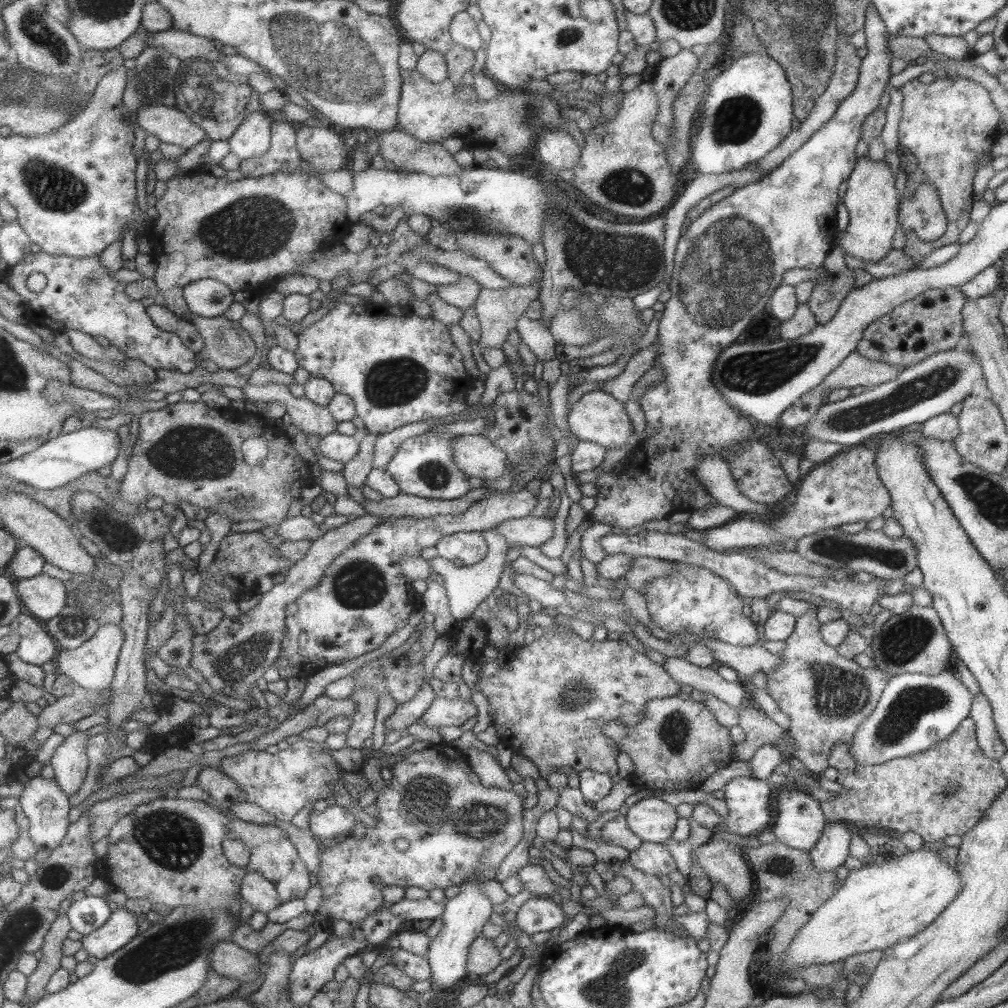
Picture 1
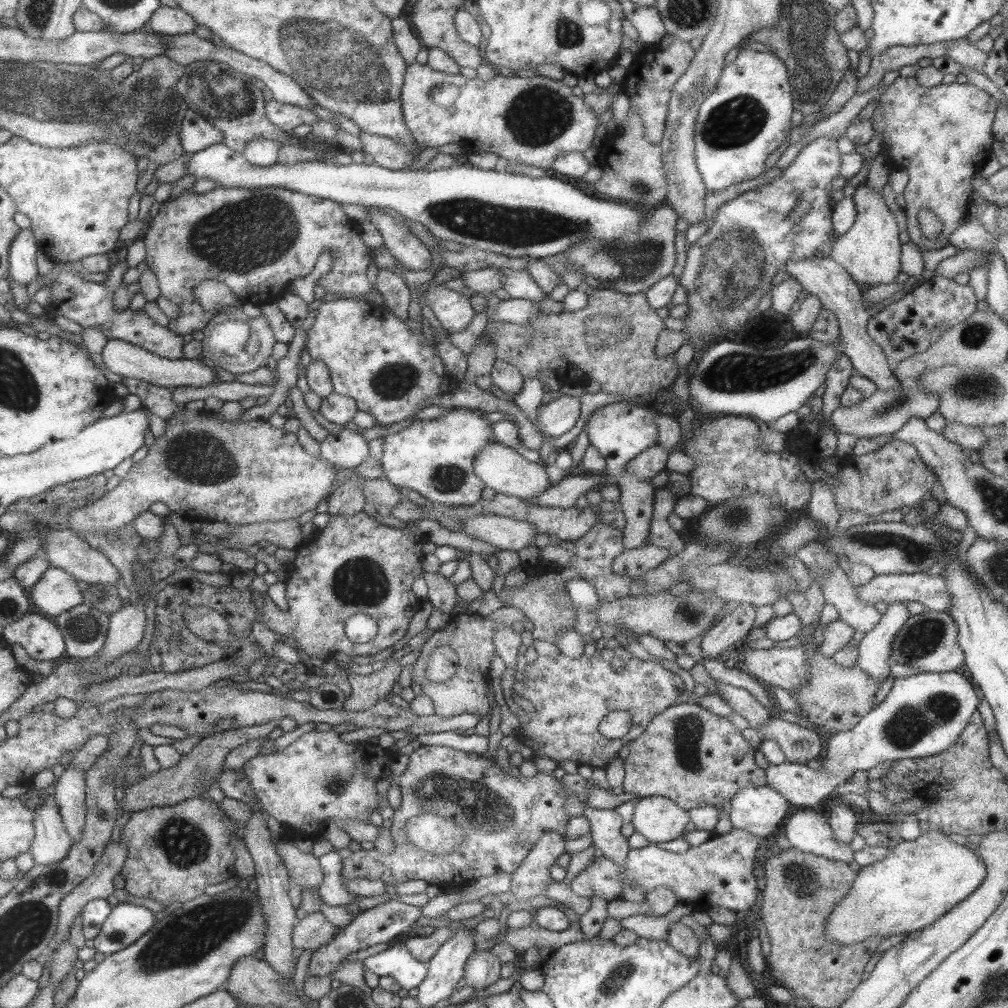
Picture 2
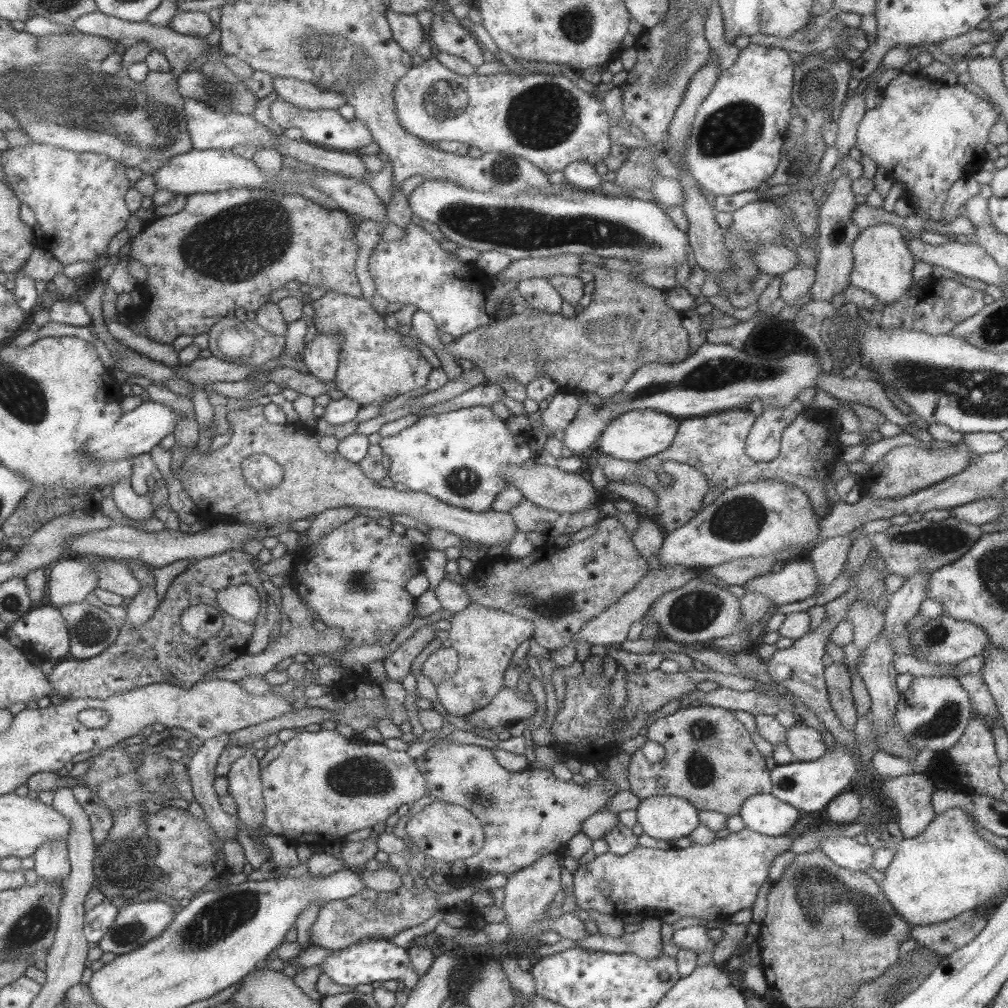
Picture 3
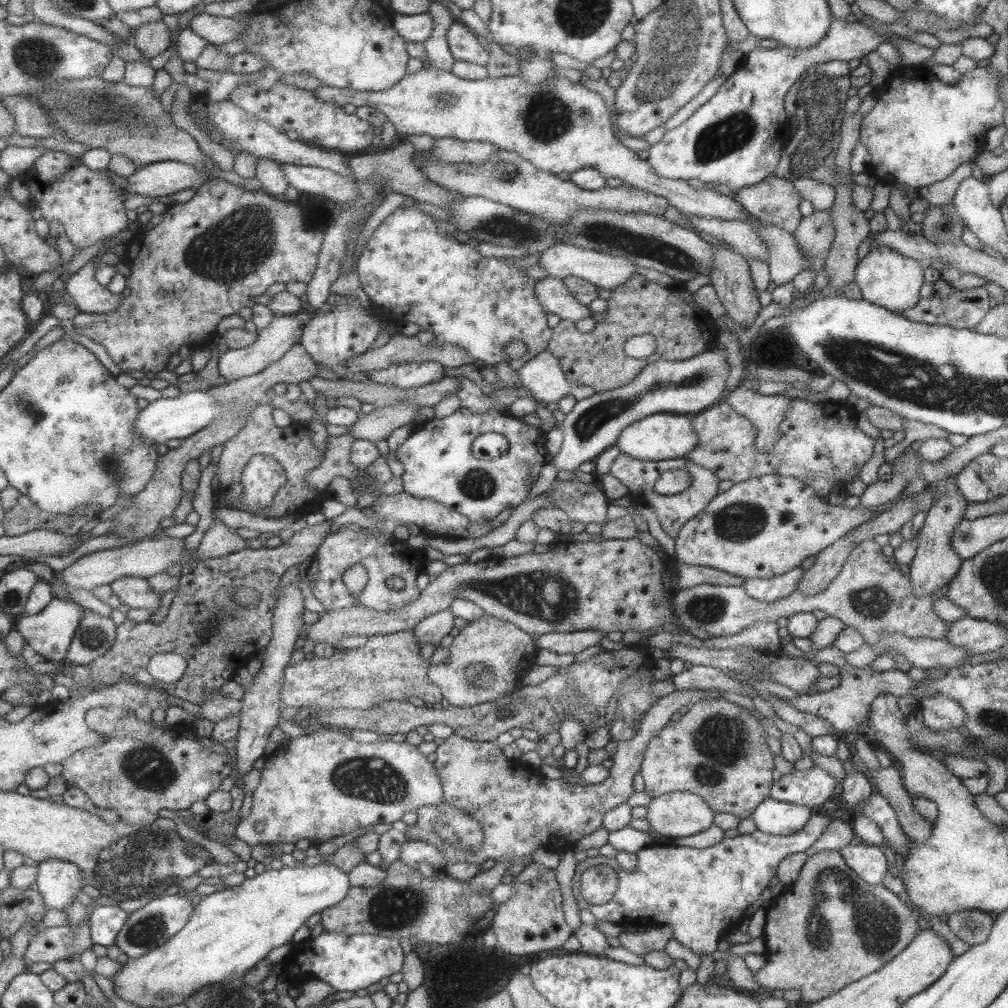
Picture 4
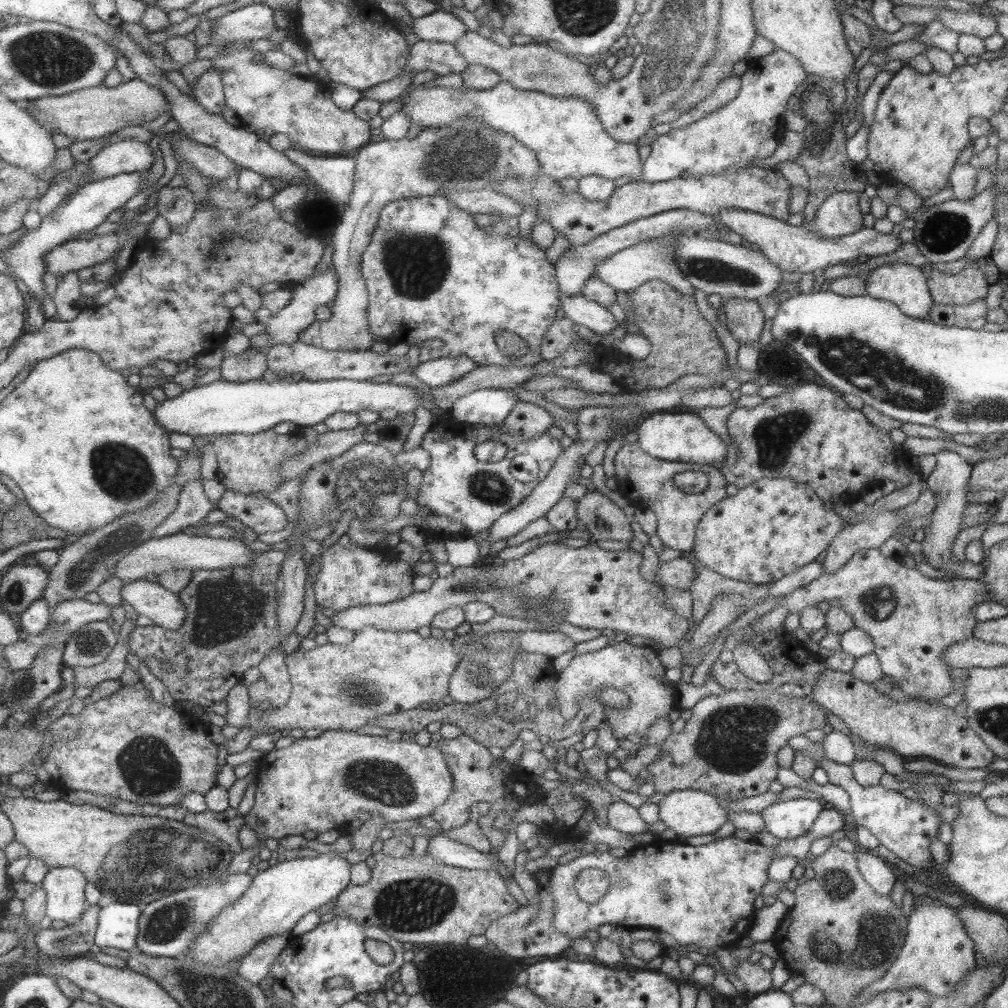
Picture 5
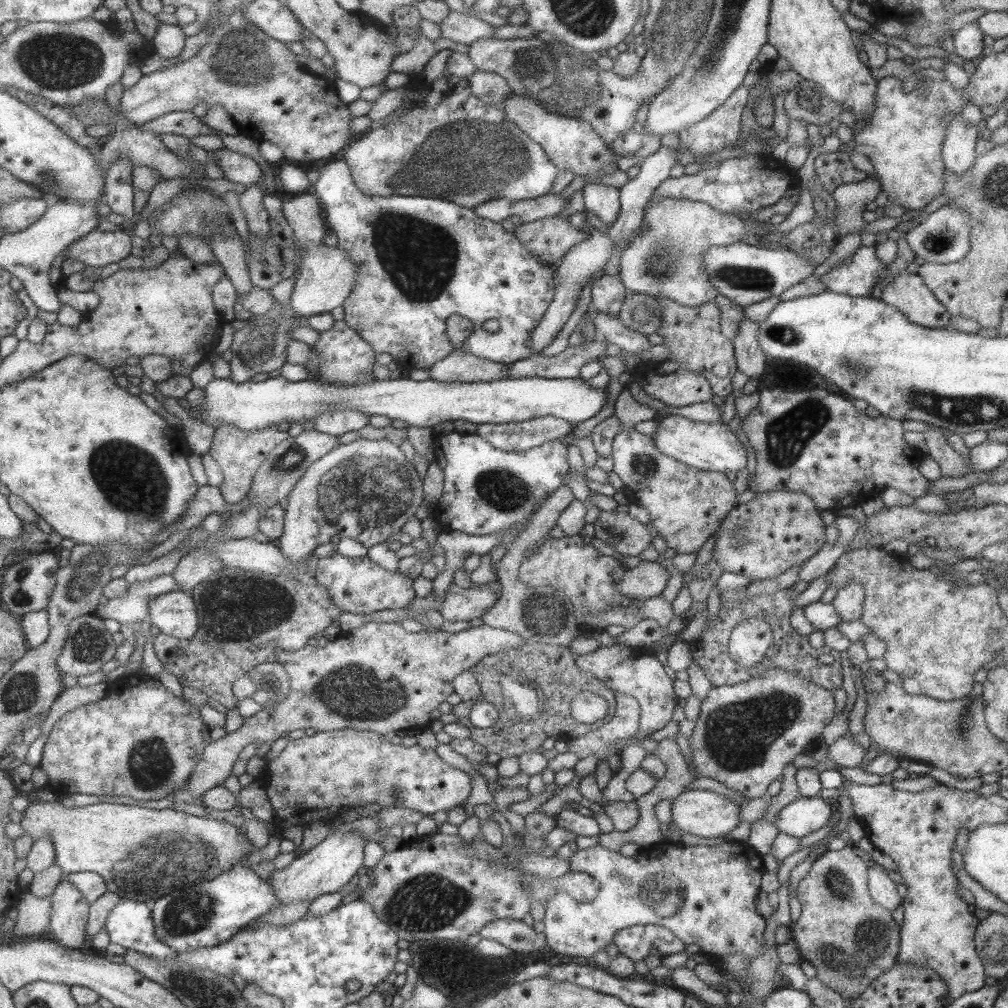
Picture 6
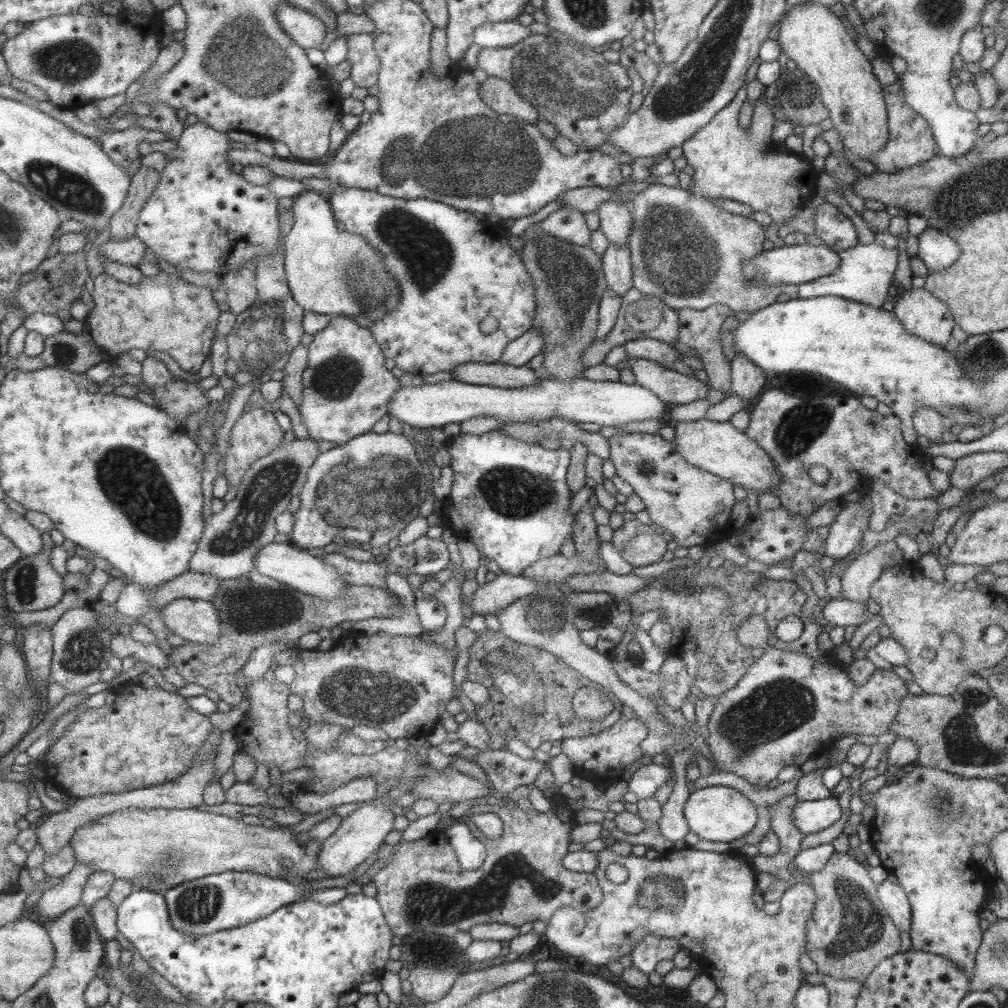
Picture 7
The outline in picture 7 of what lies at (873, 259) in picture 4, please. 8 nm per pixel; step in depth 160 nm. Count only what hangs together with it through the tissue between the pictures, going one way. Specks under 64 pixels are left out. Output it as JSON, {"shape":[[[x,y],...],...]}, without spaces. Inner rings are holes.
{"shape":[[[909,288],[897,298],[897,302],[893,304],[893,314],[901,324],[907,334],[921,338],[923,342],[929,342],[933,346],[939,348],[949,347],[951,342],[951,330],[955,326],[953,316],[947,306],[940,302],[931,293],[923,288]]]}

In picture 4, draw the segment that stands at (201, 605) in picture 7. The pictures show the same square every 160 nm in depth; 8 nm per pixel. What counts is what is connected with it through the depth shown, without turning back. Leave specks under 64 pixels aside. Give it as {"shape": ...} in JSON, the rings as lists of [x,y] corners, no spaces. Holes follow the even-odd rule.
{"shape":[[[117,577],[108,585],[121,604],[126,604],[130,609],[149,609],[152,612],[157,610],[160,594],[155,594],[143,577]]]}

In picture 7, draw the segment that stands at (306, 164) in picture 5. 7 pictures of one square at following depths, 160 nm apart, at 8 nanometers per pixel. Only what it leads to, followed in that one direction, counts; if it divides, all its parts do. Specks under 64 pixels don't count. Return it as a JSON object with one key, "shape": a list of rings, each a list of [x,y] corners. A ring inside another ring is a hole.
{"shape":[[[333,183],[326,199],[334,220],[343,224],[344,231],[362,236],[380,254],[383,269],[395,276],[395,283],[401,288],[399,304],[383,318],[371,321],[368,328],[384,358],[391,359],[397,368],[421,377],[442,370],[450,372],[455,365],[467,362],[497,363],[507,344],[530,328],[535,315],[533,285],[520,252],[509,245],[509,234],[503,226],[494,227],[470,212],[436,200],[395,198],[339,183]],[[485,316],[497,321],[495,333],[480,332],[479,323]]]}

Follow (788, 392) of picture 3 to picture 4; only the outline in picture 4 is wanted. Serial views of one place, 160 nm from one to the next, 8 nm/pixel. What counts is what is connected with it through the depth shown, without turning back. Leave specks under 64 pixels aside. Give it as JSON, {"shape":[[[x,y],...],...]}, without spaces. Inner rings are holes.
{"shape":[[[714,346],[697,356],[686,360],[657,360],[643,367],[628,383],[587,398],[577,399],[561,425],[562,433],[559,452],[552,457],[550,464],[558,470],[572,472],[580,462],[594,461],[603,450],[613,445],[623,428],[631,422],[656,413],[674,413],[694,416],[723,400],[727,390],[725,382],[729,378],[727,358]]]}

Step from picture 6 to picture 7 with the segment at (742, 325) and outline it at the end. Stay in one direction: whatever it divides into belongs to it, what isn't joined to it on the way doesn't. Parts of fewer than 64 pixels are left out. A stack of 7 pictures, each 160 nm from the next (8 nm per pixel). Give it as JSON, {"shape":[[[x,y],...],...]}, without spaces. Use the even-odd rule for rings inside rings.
{"shape":[[[735,354],[730,360],[730,388],[733,394],[743,399],[743,409],[747,408],[750,400],[761,394],[761,388],[765,384],[765,372],[753,365],[743,354]]]}

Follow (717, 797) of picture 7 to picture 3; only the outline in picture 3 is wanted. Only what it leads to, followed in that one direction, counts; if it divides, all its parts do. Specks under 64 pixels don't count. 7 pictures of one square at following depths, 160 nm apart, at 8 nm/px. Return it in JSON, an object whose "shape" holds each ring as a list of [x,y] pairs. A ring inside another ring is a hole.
{"shape":[[[651,796],[641,799],[635,812],[642,834],[655,840],[671,843],[699,826],[698,810],[685,798]]]}

